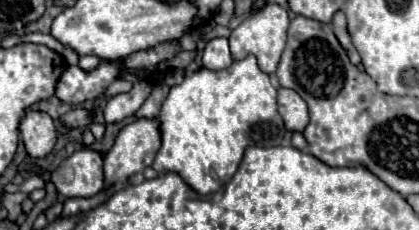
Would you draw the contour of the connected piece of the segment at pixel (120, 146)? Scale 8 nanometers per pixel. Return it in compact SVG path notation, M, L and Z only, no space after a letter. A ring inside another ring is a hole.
M137 120L127 124L117 134L113 148L105 154L105 186L125 184L131 174L143 172L147 166L151 166L157 150L159 150L159 124L155 124L155 120Z

